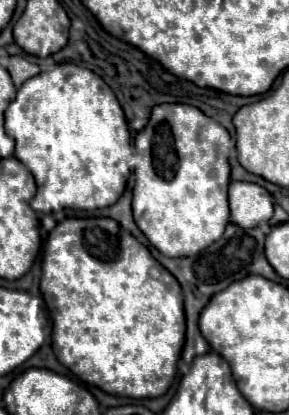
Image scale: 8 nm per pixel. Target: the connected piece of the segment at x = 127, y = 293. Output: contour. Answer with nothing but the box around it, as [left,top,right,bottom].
[40,217,186,399]

